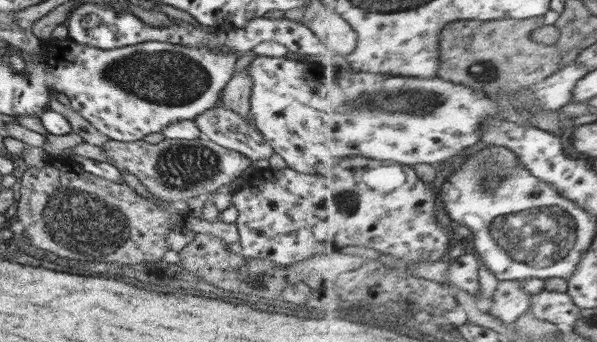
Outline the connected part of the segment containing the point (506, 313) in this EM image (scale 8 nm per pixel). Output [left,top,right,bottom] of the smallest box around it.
[489,281,532,326]

